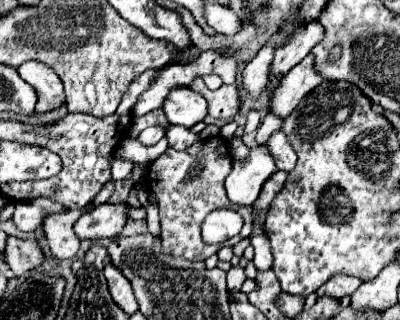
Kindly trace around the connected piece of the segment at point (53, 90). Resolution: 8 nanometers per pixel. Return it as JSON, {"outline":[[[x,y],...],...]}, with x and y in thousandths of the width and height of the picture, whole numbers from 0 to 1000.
{"outline":[[[75,188],[70,200],[50,200],[50,213],[40,219],[95,288],[90,350],[130,344],[160,319],[155,250],[140,238],[140,225],[130,225],[130,213],[115,213],[115,200],[95,200],[90,188]]]}

